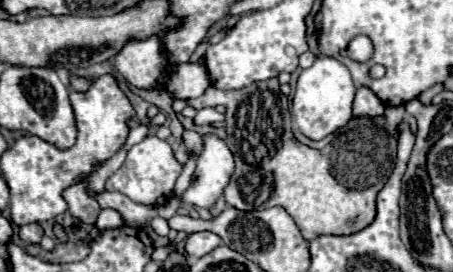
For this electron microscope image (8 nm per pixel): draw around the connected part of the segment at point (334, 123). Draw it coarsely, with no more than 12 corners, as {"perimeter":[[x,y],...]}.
{"perimeter":[[334,57],[302,69],[292,107],[314,141],[352,117],[350,71]]}

